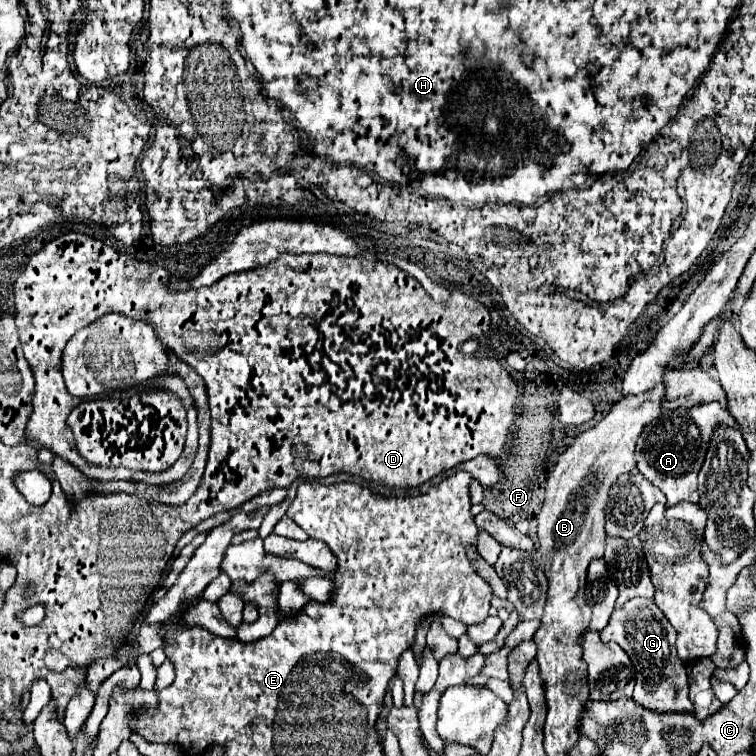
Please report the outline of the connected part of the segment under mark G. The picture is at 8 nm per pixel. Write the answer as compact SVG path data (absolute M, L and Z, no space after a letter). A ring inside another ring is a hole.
M631 599L623 607L617 607L609 619L609 625L599 631L605 643L615 641L625 649L635 667L635 691L633 699L651 711L693 711L689 701L689 681L685 663L677 655L677 633L667 621L663 611L653 599Z

